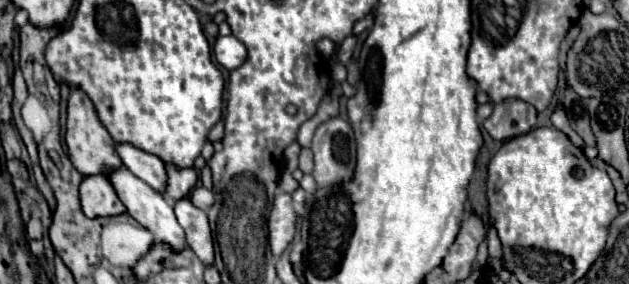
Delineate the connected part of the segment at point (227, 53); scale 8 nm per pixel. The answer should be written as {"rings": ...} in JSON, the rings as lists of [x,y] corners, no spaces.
{"rings":[[[218,36],[214,44],[214,56],[218,64],[222,64],[226,70],[238,68],[246,60],[246,48],[236,36]]]}

